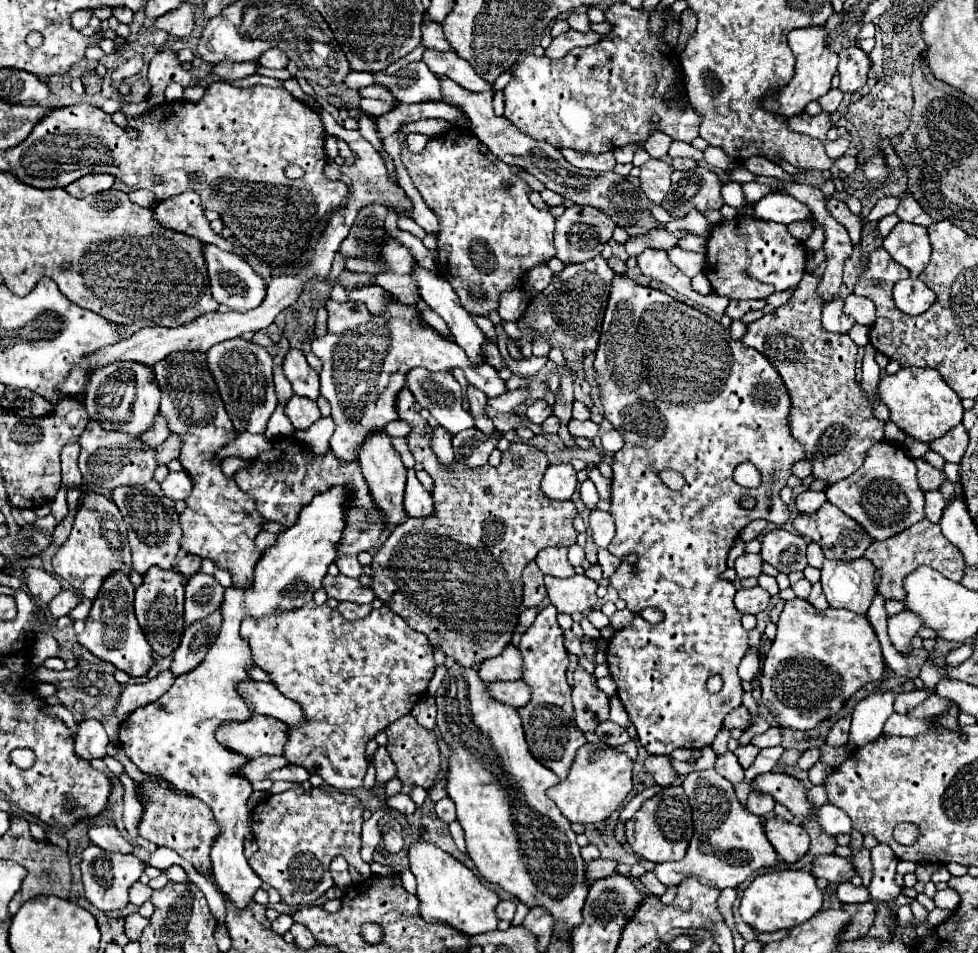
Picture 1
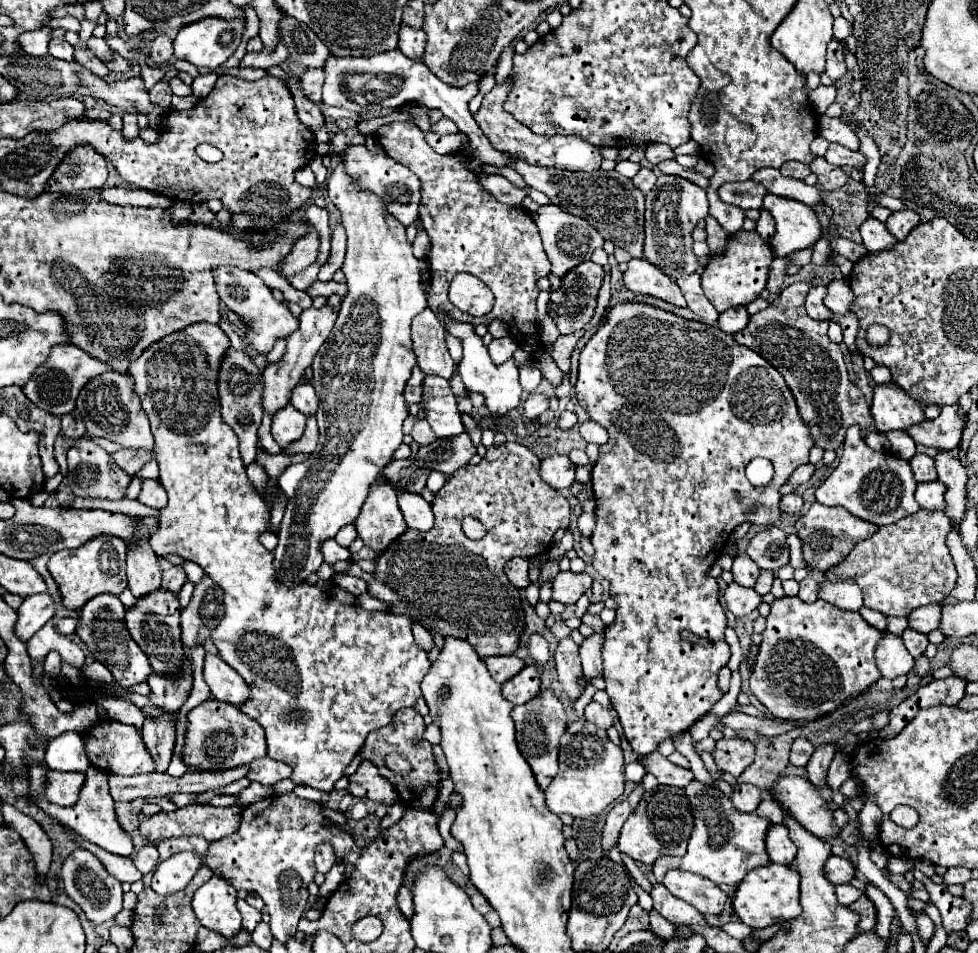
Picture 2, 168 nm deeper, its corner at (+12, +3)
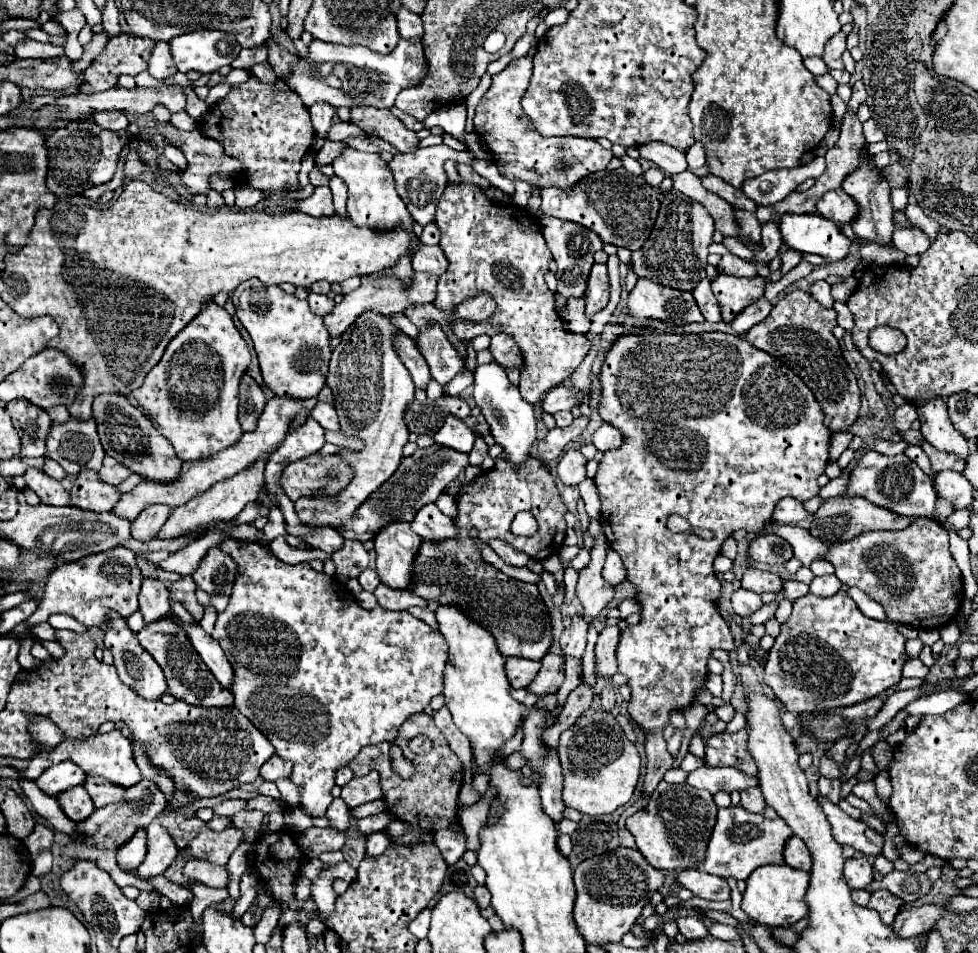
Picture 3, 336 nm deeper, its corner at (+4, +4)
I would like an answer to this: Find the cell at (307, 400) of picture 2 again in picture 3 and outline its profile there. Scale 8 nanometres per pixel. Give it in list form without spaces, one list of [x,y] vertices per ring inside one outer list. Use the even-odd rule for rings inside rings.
[[[317,403],[313,409],[311,409],[311,417],[321,423],[323,429],[331,429],[331,431],[339,431],[339,419],[337,419],[337,413],[333,409],[333,405],[329,403]]]

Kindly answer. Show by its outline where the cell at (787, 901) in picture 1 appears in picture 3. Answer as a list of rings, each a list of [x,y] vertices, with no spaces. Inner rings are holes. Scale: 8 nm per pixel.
[[[763,865],[749,875],[741,907],[755,923],[761,923],[765,927],[787,927],[807,915],[805,903],[807,887],[809,873],[793,869],[789,865]]]

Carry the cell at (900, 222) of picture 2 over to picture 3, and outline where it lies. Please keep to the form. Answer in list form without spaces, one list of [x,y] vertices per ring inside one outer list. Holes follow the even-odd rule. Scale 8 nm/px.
[[[895,225],[893,245],[901,249],[905,255],[919,255],[929,249],[929,237],[919,227],[901,227]]]

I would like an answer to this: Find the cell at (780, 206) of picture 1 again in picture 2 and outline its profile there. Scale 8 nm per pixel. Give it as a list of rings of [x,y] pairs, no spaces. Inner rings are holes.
[[[769,194],[763,208],[771,212],[779,230],[779,234],[771,240],[771,250],[775,256],[791,256],[793,252],[813,248],[823,236],[823,228],[811,206]]]

